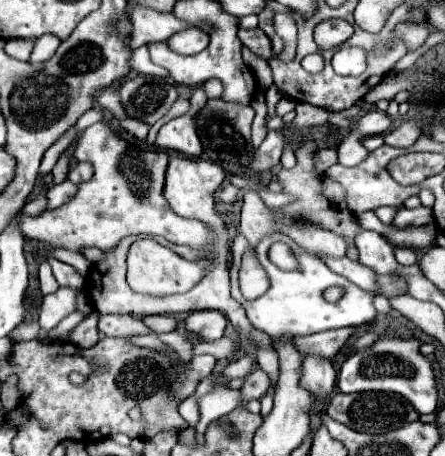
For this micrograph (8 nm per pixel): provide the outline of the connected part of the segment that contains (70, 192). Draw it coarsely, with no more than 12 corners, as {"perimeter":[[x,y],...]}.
{"perimeter":[[64,181],[48,191],[48,209],[64,205],[78,191],[76,183]]}

